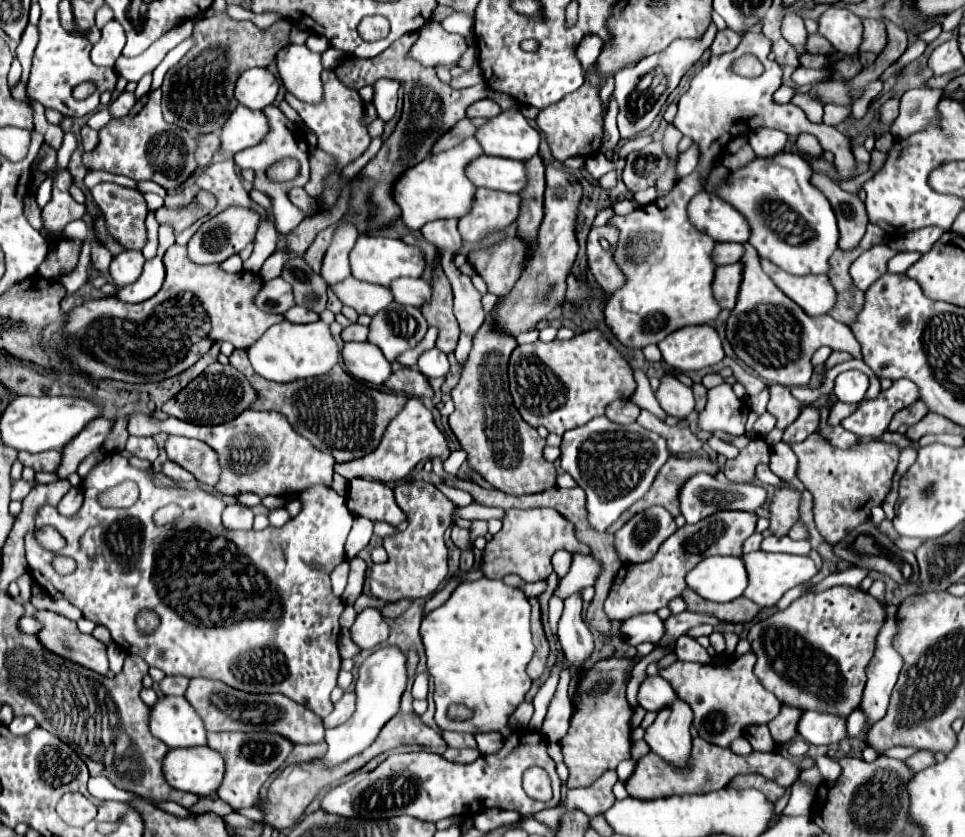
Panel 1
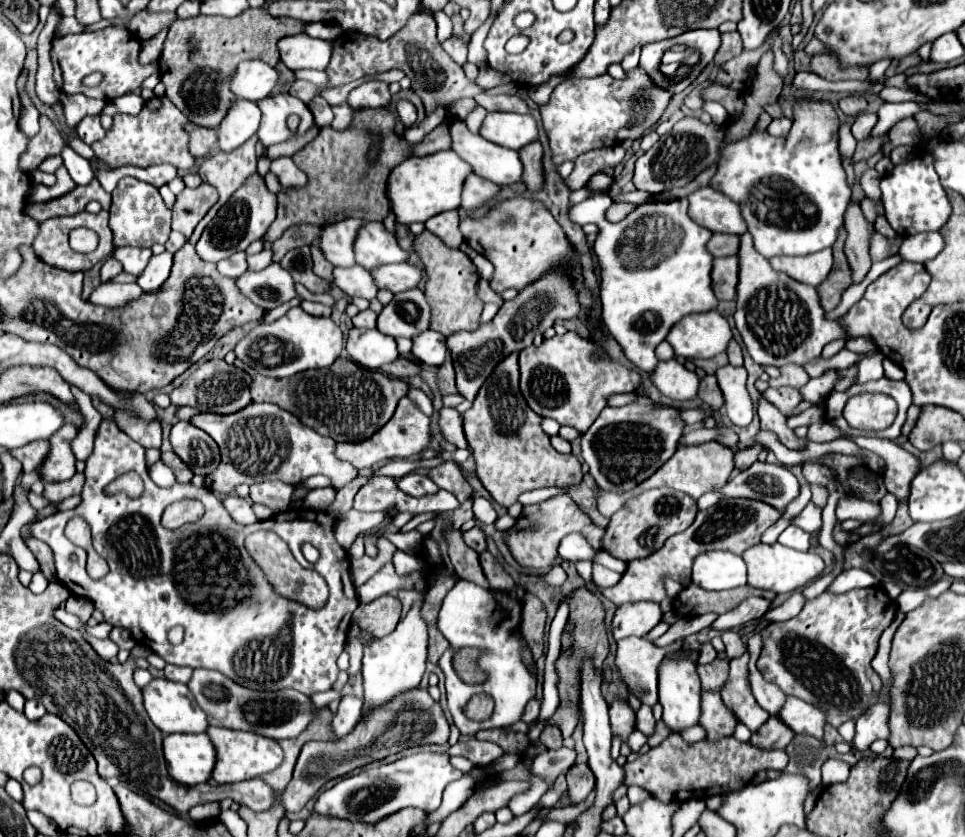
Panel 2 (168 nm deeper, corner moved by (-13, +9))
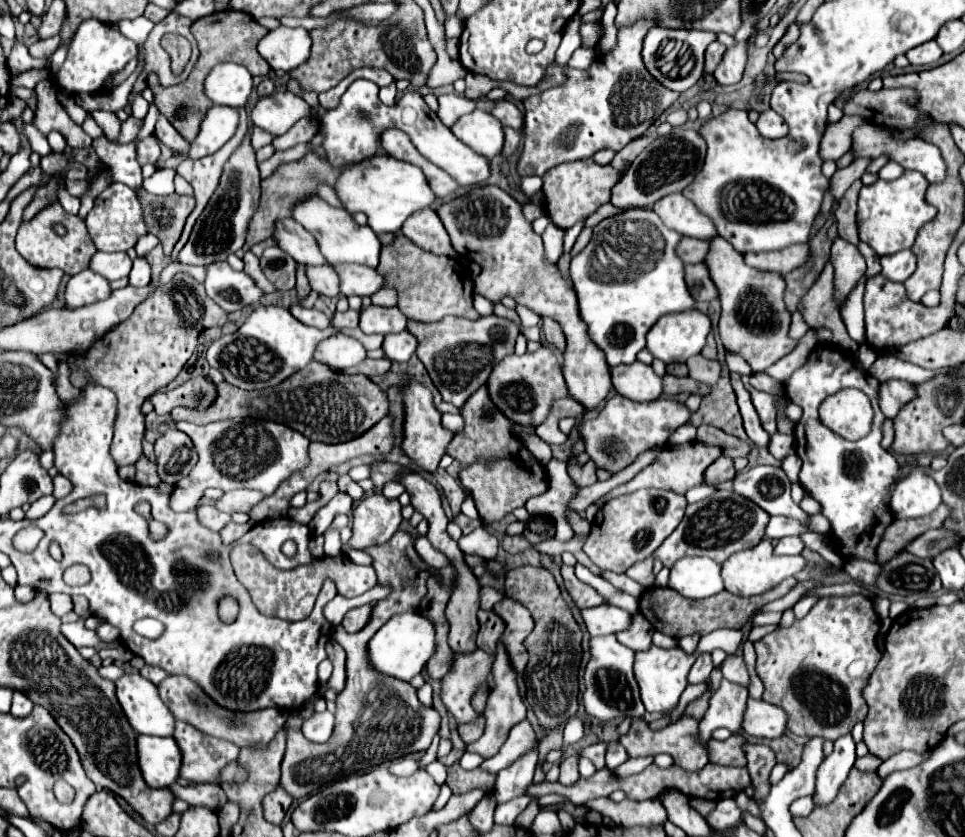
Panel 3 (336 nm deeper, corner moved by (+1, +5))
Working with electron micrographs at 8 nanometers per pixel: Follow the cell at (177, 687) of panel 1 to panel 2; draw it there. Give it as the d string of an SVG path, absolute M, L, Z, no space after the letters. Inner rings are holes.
M168 664L166 668L164 668L164 676L168 678L168 680L176 680L176 682L188 682L190 680L190 676L192 676L192 668L178 668L178 666L172 666L172 664Z

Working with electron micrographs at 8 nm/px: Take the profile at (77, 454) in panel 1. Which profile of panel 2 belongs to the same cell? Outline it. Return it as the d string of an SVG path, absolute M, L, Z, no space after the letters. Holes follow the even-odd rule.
M64 424L62 430L50 438L52 450L48 454L48 462L40 468L44 482L70 480L74 476L76 456L72 452L72 440L78 436L78 432L80 432L80 426Z

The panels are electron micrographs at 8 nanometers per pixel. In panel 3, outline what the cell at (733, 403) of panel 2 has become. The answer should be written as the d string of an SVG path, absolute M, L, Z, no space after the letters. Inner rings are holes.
M702 354L690 358L688 362L688 376L698 380L698 382L704 382L708 386L716 384L718 378L720 378L720 362L718 360L706 360Z

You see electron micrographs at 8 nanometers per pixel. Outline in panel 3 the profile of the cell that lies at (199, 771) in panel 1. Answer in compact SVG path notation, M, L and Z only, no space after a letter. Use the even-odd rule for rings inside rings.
M138 736L138 766L142 778L152 788L168 788L178 780L182 754L174 738L158 738L158 736Z

